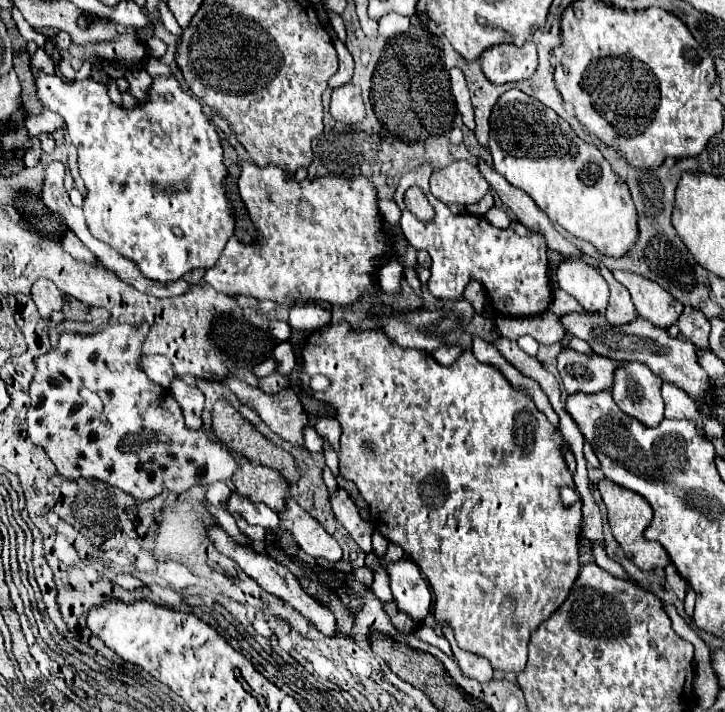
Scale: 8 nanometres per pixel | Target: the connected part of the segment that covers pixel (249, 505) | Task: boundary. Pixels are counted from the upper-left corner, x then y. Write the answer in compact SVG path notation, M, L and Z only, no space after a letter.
M231 492L225 510L231 516L241 516L247 524L259 524L271 532L279 532L279 516L267 504L251 502L247 498L241 498L237 492Z

